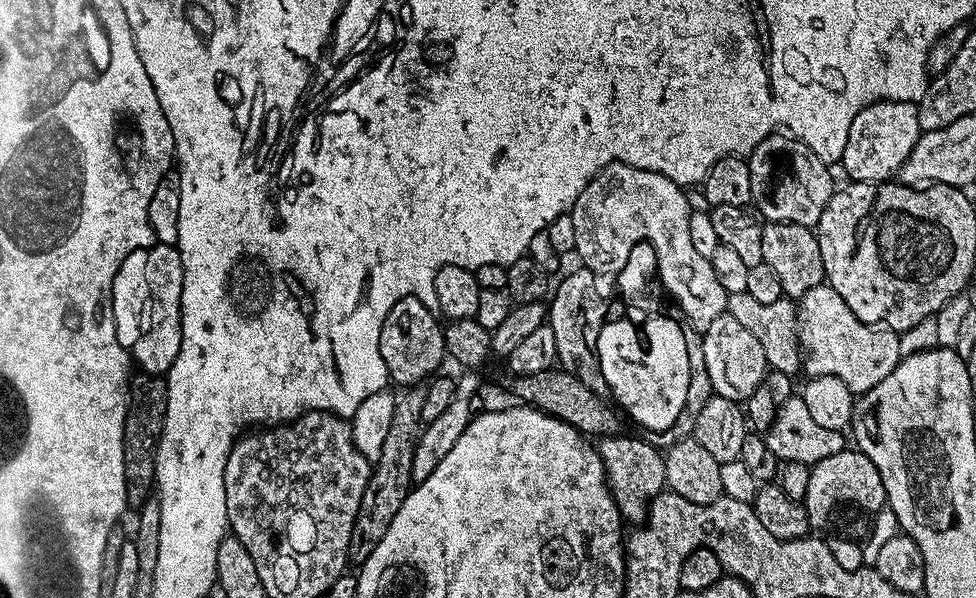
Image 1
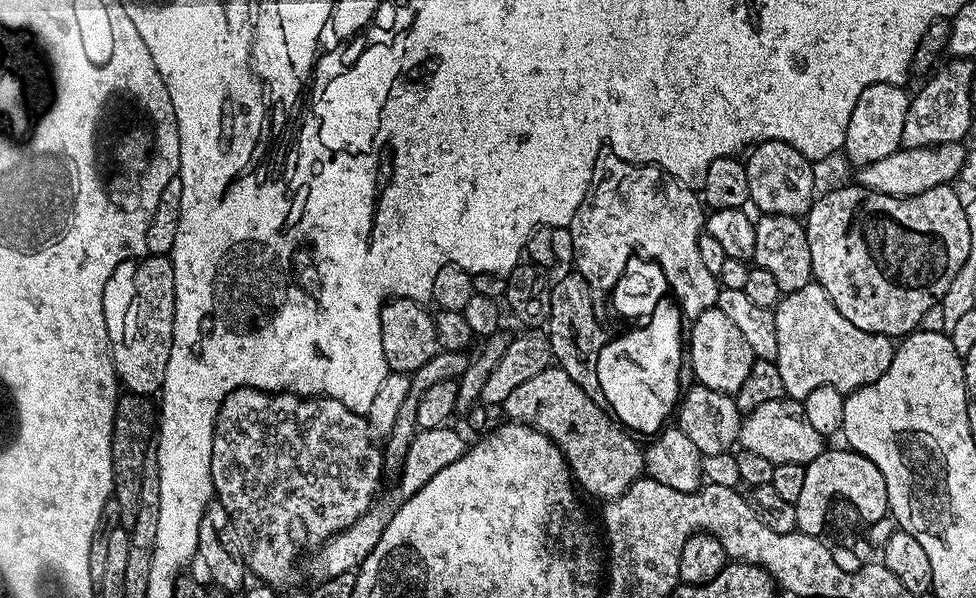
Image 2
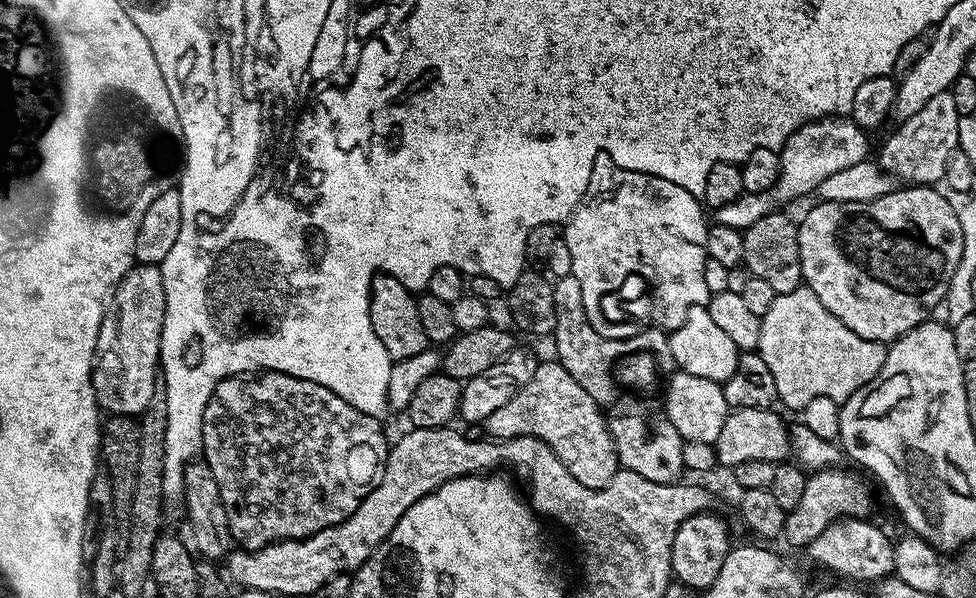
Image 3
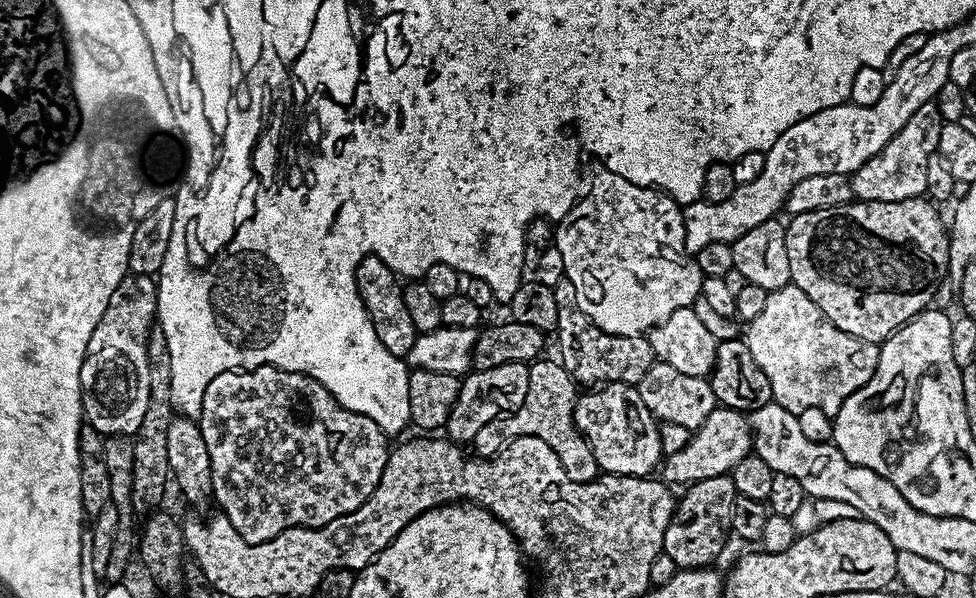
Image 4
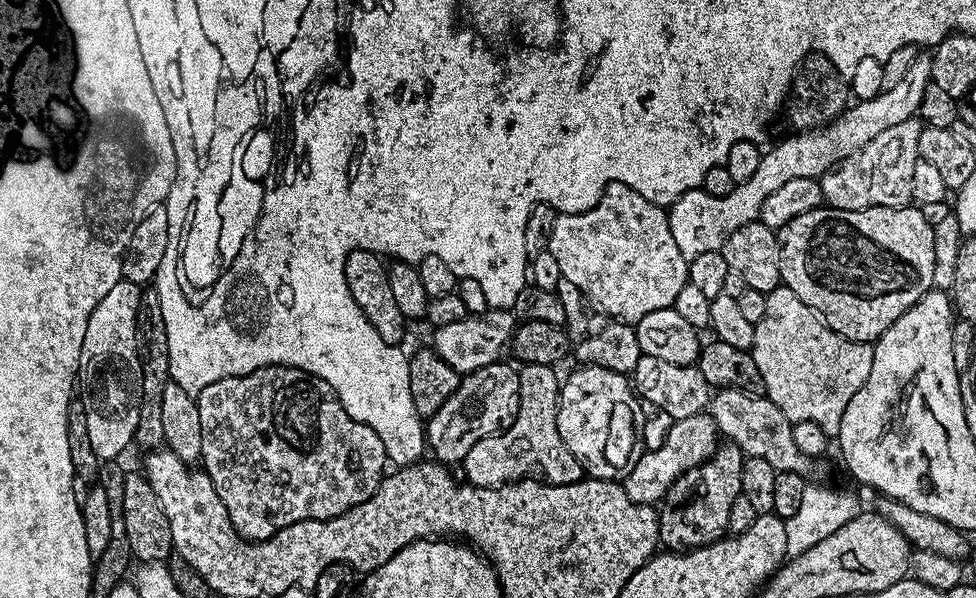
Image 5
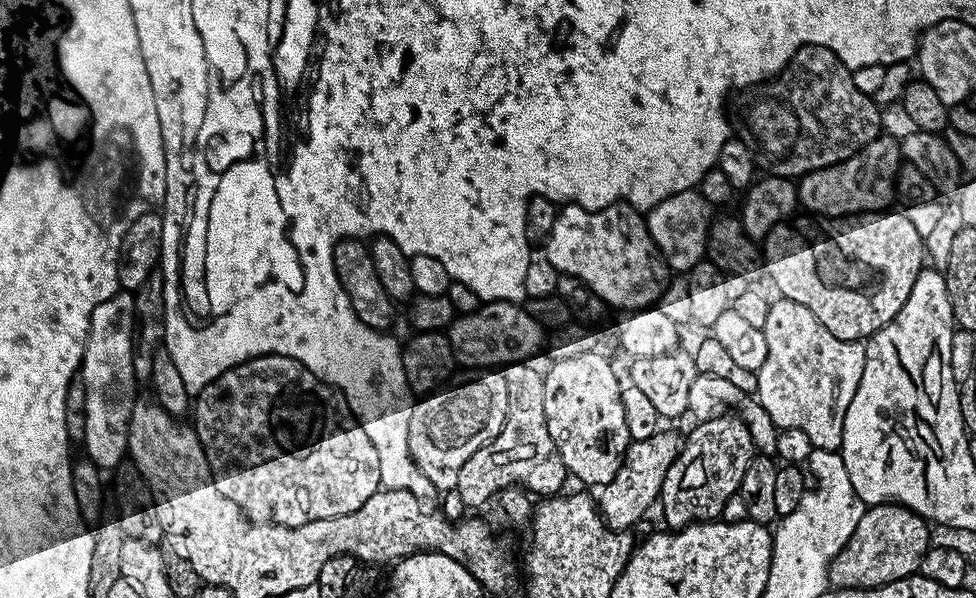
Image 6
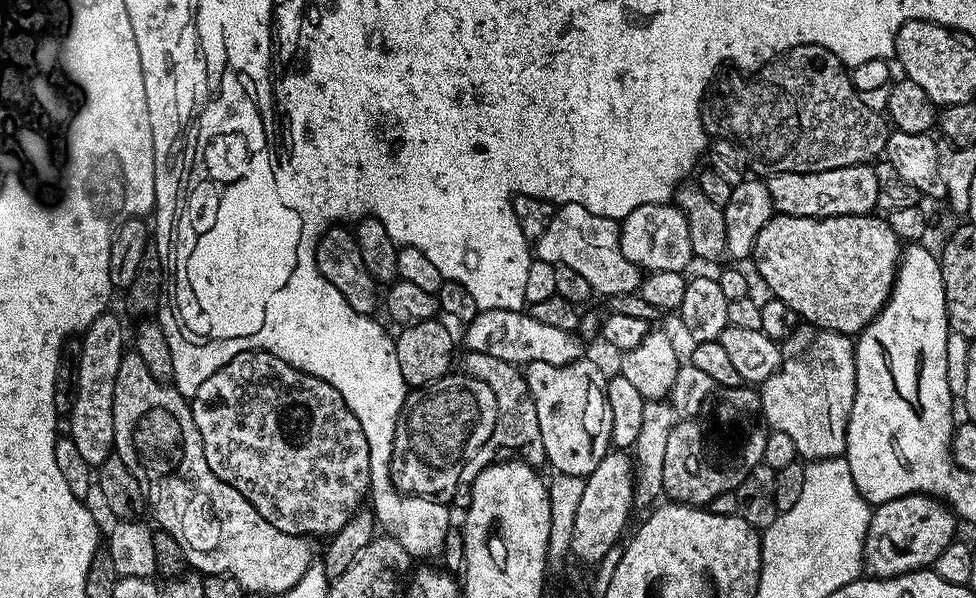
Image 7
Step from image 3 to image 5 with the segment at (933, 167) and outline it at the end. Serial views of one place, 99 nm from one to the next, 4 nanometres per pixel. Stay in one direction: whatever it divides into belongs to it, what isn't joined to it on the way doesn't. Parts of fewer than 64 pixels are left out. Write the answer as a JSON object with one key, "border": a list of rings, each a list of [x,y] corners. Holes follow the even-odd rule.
{"border":[[[913,118],[906,122],[898,122],[898,126],[890,126],[890,130],[882,130],[882,134],[878,134],[878,138],[870,138],[870,142],[866,142],[866,146],[861,152],[853,154],[850,158],[846,158],[837,164],[835,168],[829,168],[823,176],[819,177],[820,189],[824,195],[824,204],[830,208],[838,210],[866,210],[874,206],[886,206],[887,208],[906,208],[913,203],[912,183],[914,182],[914,166],[920,158],[920,139],[924,133],[925,125],[919,119]]]}

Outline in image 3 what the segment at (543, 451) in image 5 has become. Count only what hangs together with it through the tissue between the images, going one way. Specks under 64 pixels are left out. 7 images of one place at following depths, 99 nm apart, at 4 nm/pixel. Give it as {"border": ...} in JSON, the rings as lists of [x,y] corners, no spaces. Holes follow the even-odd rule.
{"border":[[[558,362],[552,364],[537,363],[530,382],[506,402],[490,418],[486,418],[482,425],[483,431],[497,441],[512,440],[515,436],[536,436],[582,482],[582,486],[601,488],[614,478],[616,472],[621,471],[620,459],[608,429],[608,420],[603,416],[601,405],[596,403],[578,382],[574,382],[572,375]]]}

